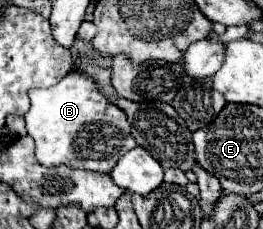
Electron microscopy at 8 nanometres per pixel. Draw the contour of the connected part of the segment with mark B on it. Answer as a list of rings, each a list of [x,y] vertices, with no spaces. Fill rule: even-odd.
[[[79,72],[67,74],[51,88],[29,90],[29,100],[31,108],[25,114],[27,134],[35,140],[35,156],[41,166],[65,164],[107,174],[127,150],[137,146],[125,112],[99,94],[95,82]],[[87,124],[93,128],[85,128]]]

